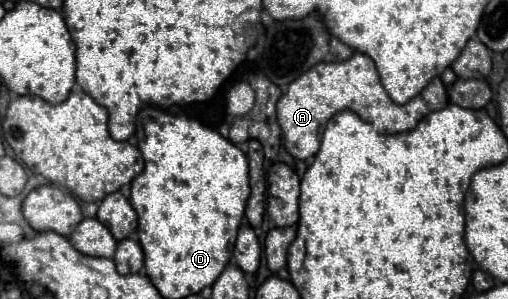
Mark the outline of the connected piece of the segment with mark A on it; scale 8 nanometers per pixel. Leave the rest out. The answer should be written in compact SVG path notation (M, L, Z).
M355 52L345 62L319 62L309 72L291 82L287 94L277 102L277 120L283 130L285 150L293 158L307 160L313 158L315 152L319 152L323 128L327 126L327 120L337 112L355 112L361 120L371 122L379 134L399 134L411 132L411 128L417 128L419 120L427 116L427 112L435 112L435 108L447 108L447 104L447 90L441 78L433 78L421 94L417 94L403 106L391 102L379 82L373 60L361 52Z

